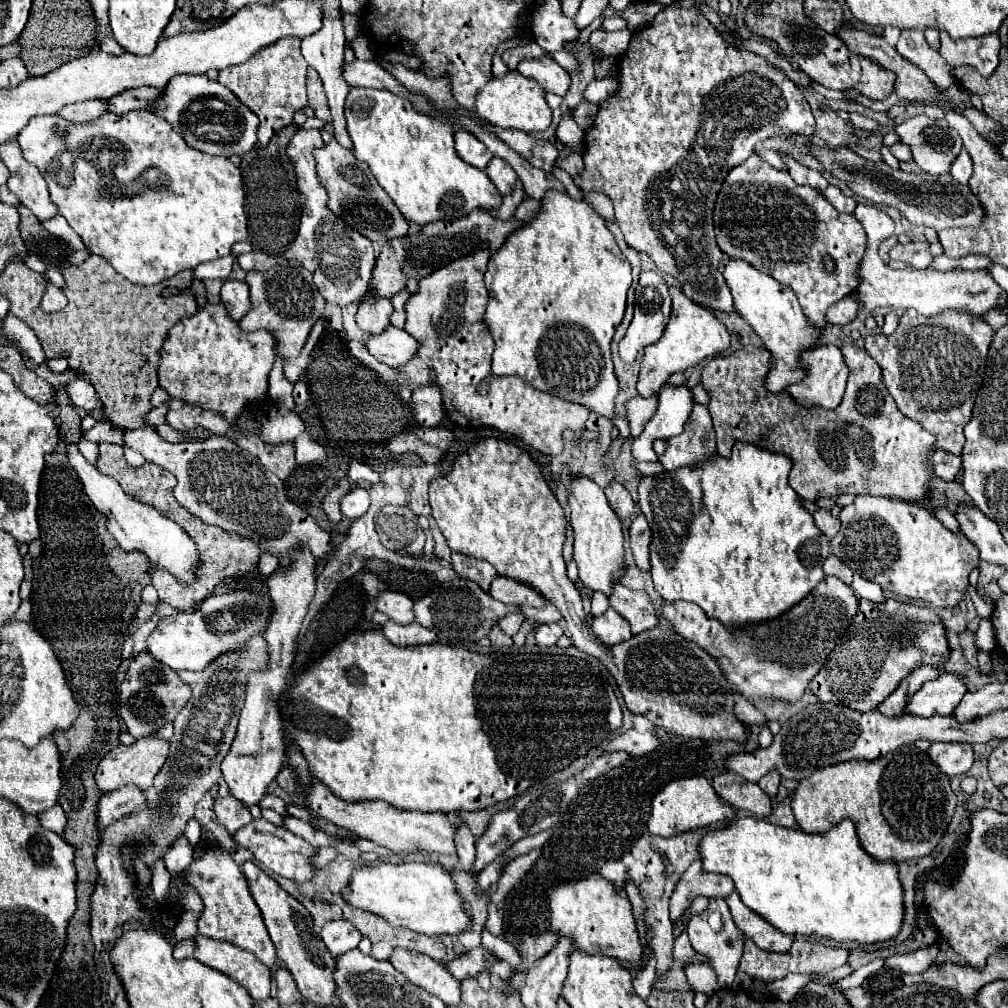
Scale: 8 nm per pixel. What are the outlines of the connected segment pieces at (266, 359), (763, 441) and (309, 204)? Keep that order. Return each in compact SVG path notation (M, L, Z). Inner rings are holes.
M205 304L195 316L183 318L167 334L161 348L161 366L159 366L159 386L165 388L171 398L181 398L187 404L201 408L217 410L229 420L237 420L247 402L261 400L267 394L267 378L275 362L275 342L267 330L257 330L243 334L237 322L233 322L223 304Z
M743 346L731 356L713 358L701 372L701 386L709 392L709 414L717 432L719 456L729 456L733 440L745 440L759 448L785 454L793 460L789 474L791 488L803 500L839 494L871 494L901 500L927 496L927 482L933 474L927 458L935 438L917 422L905 418L881 382L881 370L863 348L843 346L851 380L843 402L835 410L821 406L799 406L787 392L769 392L765 378L771 370L771 352L757 346ZM863 390L875 390L881 406L877 412L861 414L857 408ZM851 426L851 434L845 428Z
M299 130L299 132L295 132L293 140L287 146L287 156L295 168L295 186L297 186L297 192L301 198L301 216L299 216L299 226L293 228L297 232L291 232L293 236L289 236L291 244L285 250L285 254L269 256L265 252L253 248L251 254L241 254L237 258L237 262L245 272L249 272L249 270L269 270L273 264L277 264L279 260L285 260L285 258L297 260L301 266L311 270L313 282L327 302L345 306L345 304L357 302L367 292L375 256L373 256L371 240L361 236L351 226L347 226L343 222L343 218L333 214L327 206L329 196L317 176L317 162L313 156L313 150L319 150L323 146L325 146L325 142L321 138L321 130Z

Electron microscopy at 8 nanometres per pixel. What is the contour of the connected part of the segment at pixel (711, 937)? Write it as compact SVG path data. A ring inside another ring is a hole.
M711 898L709 900L709 908L697 916L691 916L689 920L689 928L687 928L687 934L689 934L689 942L693 946L693 950L697 954L703 954L709 964L713 966L715 974L717 974L717 982L721 988L729 988L733 984L733 978L737 974L737 966L739 966L739 960L743 956L743 942L745 942L745 934L743 930L737 928L737 924L733 922L733 916L727 908L727 902L725 898ZM719 914L721 916L721 922L719 924L711 924L711 916Z

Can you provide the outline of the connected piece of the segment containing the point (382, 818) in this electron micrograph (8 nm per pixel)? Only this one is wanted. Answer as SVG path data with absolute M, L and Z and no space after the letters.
M313 780L311 790L307 794L307 804L313 808L319 816L329 820L335 826L341 826L345 830L351 830L353 834L371 840L377 846L389 848L395 854L403 854L403 858L415 858L419 852L425 852L427 856L433 854L445 854L445 856L457 856L455 850L455 834L459 826L465 824L465 820L455 814L445 812L407 812L407 810L393 810L393 806L385 806L385 802L341 802L327 786L321 786L321 782Z

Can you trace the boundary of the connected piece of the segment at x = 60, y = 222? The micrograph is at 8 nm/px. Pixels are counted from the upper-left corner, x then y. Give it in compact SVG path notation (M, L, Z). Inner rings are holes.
M57 214L55 218L49 218L49 220L41 222L41 224L43 224L43 228L45 228L49 234L65 240L73 250L83 250L83 248L85 248L83 242L81 242L81 238L71 230L71 226L67 224L67 220L65 220L63 216Z

